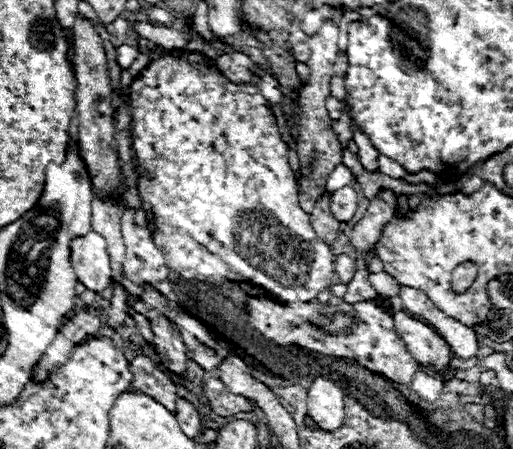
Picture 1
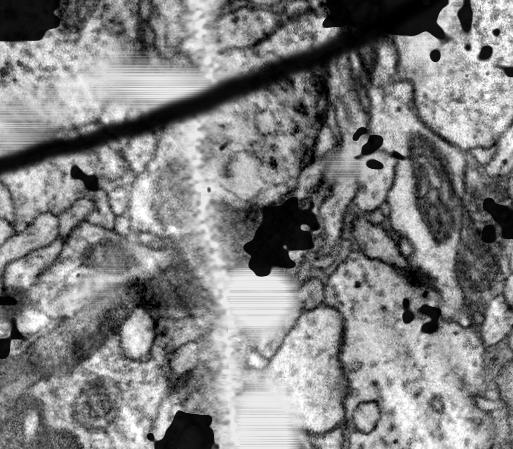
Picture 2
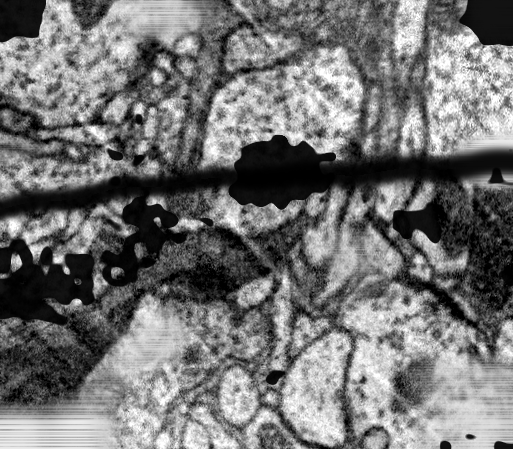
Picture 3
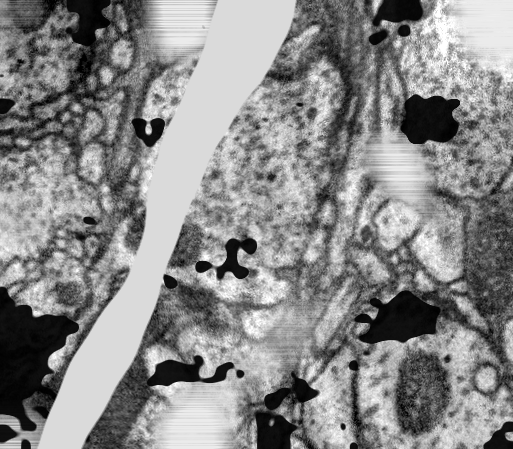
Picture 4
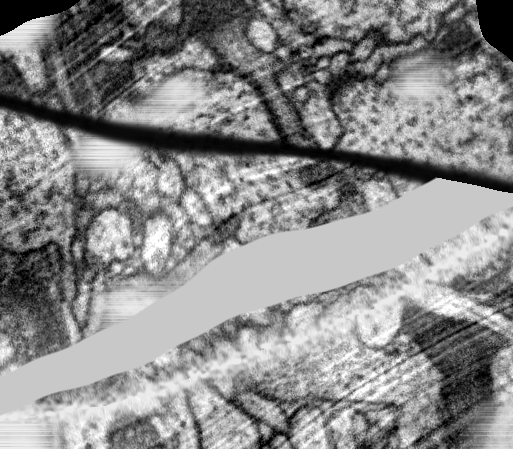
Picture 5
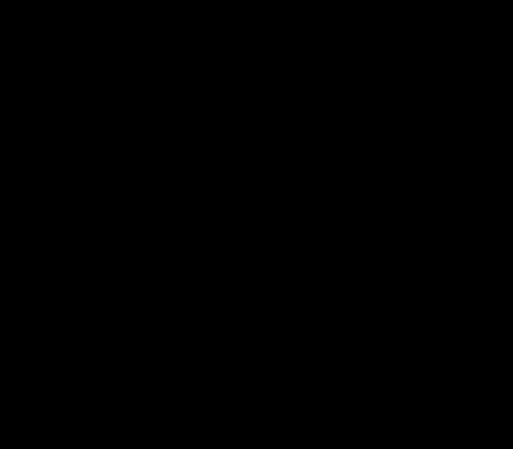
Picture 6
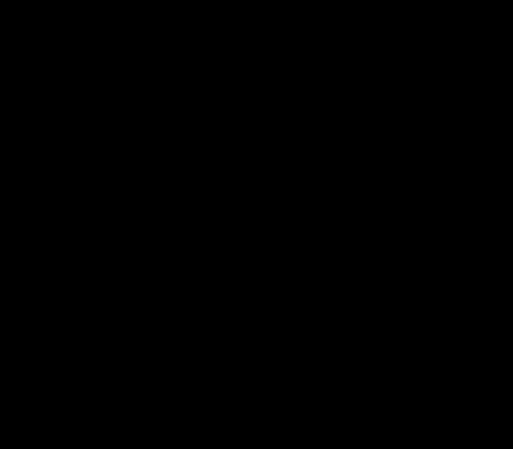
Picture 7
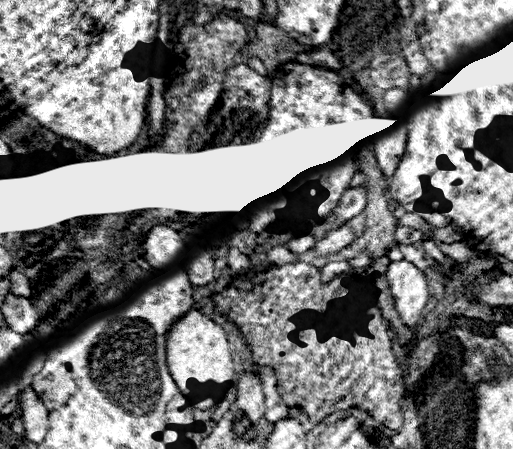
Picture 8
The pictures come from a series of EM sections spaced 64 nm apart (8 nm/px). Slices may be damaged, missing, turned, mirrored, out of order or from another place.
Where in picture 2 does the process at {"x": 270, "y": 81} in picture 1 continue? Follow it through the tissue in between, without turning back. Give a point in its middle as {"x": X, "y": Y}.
{"x": 248, "y": 27}

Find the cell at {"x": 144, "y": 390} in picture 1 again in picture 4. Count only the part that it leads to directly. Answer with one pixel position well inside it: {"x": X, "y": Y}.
{"x": 309, "y": 365}

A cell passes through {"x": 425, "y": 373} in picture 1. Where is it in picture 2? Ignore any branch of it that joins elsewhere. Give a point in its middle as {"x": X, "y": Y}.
{"x": 27, "y": 320}

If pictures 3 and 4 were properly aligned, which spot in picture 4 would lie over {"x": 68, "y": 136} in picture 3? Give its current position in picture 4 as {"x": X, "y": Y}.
{"x": 9, "y": 139}

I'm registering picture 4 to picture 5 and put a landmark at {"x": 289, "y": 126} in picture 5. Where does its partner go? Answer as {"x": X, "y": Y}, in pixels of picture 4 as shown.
{"x": 125, "y": 152}

